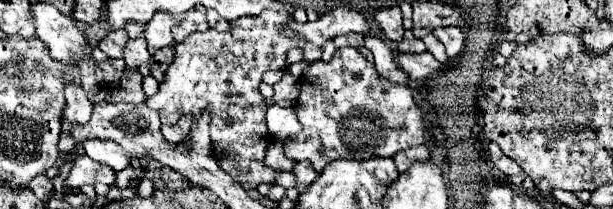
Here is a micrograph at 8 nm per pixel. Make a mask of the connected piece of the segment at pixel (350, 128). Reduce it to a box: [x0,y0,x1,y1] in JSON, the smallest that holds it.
[285,48,425,172]

